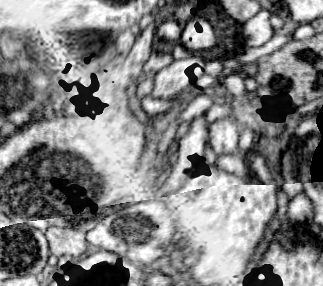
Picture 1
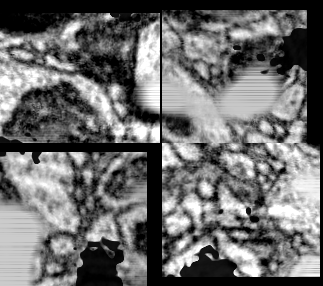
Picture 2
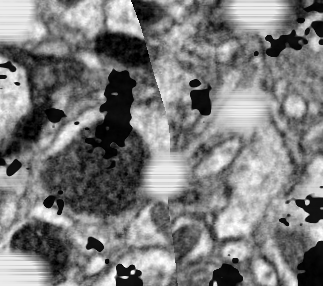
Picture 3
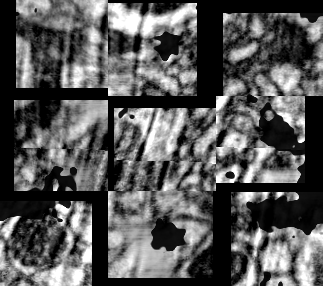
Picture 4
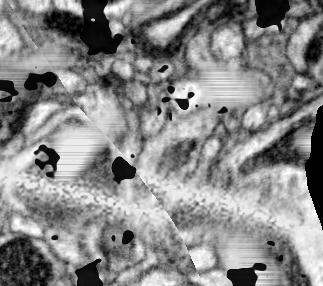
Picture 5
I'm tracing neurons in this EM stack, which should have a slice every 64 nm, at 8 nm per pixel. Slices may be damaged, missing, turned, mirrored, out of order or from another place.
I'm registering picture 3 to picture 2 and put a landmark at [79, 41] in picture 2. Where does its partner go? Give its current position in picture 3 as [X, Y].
[87, 77]

